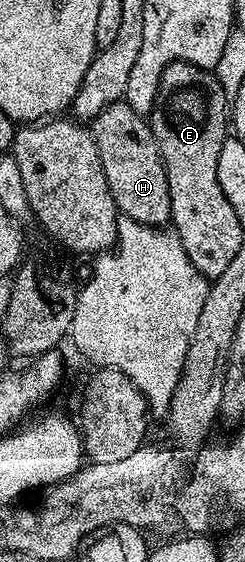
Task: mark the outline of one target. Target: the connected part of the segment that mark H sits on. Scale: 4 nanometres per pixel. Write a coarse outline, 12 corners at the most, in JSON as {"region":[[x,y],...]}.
{"region":[[142,113],[91,121],[118,213],[168,225],[167,170]]}

